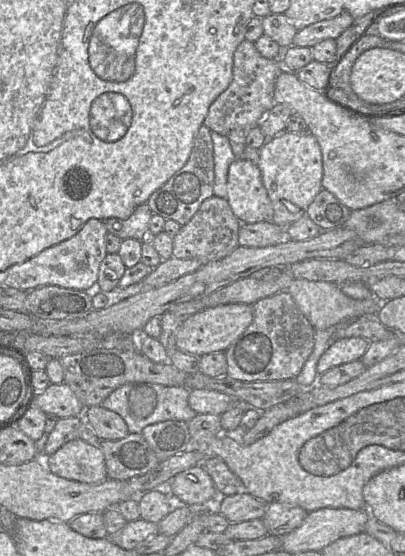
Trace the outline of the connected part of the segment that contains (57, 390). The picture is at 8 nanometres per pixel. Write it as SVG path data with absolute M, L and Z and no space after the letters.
M51 383L46 390L37 390L30 400L29 409L35 406L46 414L54 414L59 418L82 416L85 411L82 403L65 383Z

